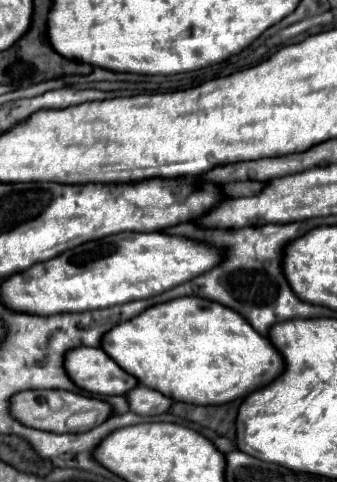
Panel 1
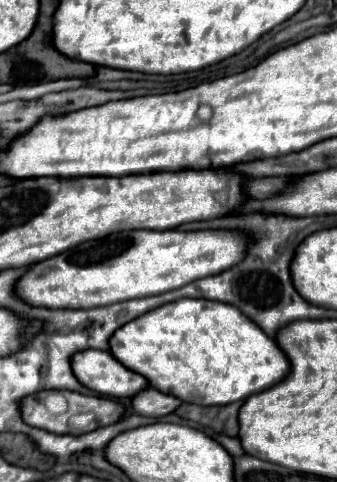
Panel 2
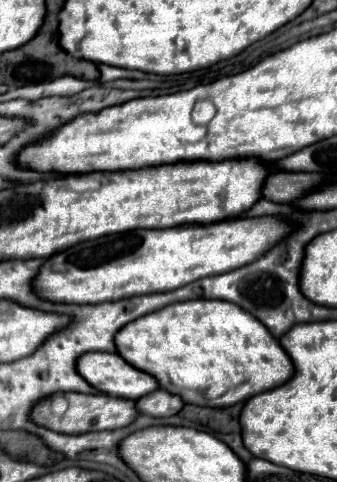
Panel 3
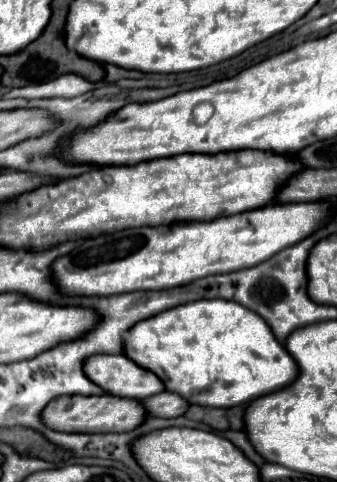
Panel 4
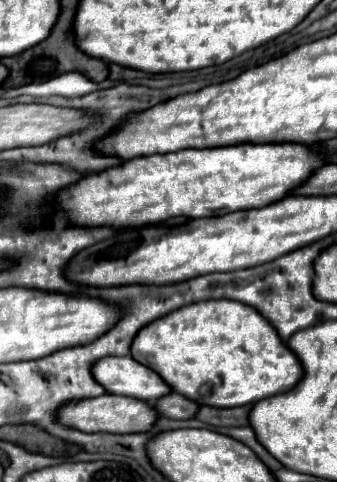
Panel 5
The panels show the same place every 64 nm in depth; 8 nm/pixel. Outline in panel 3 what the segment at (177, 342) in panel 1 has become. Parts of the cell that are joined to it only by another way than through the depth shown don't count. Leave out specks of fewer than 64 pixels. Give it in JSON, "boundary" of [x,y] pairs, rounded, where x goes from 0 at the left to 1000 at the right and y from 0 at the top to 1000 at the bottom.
{"boundary":[[[552,622],[445,647],[392,672],[374,672],[344,693],[344,730],[398,763],[439,772],[463,784],[469,801],[504,817],[534,822],[558,838],[665,846],[736,826],[837,801],[872,776],[861,739],[825,714],[819,701],[795,697],[795,685],[730,643],[665,622]]]}

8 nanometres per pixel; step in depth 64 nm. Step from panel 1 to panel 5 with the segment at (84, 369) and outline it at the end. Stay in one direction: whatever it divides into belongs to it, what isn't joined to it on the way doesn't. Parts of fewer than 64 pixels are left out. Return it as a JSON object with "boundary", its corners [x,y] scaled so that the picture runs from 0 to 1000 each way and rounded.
{"boundary":[[[386,739],[303,743],[279,755],[273,780],[291,788],[297,801],[315,805],[315,813],[362,822],[409,817],[398,826],[415,826],[427,834],[451,834],[463,830],[463,822],[487,822],[504,813],[504,805],[463,772],[409,755]]]}

